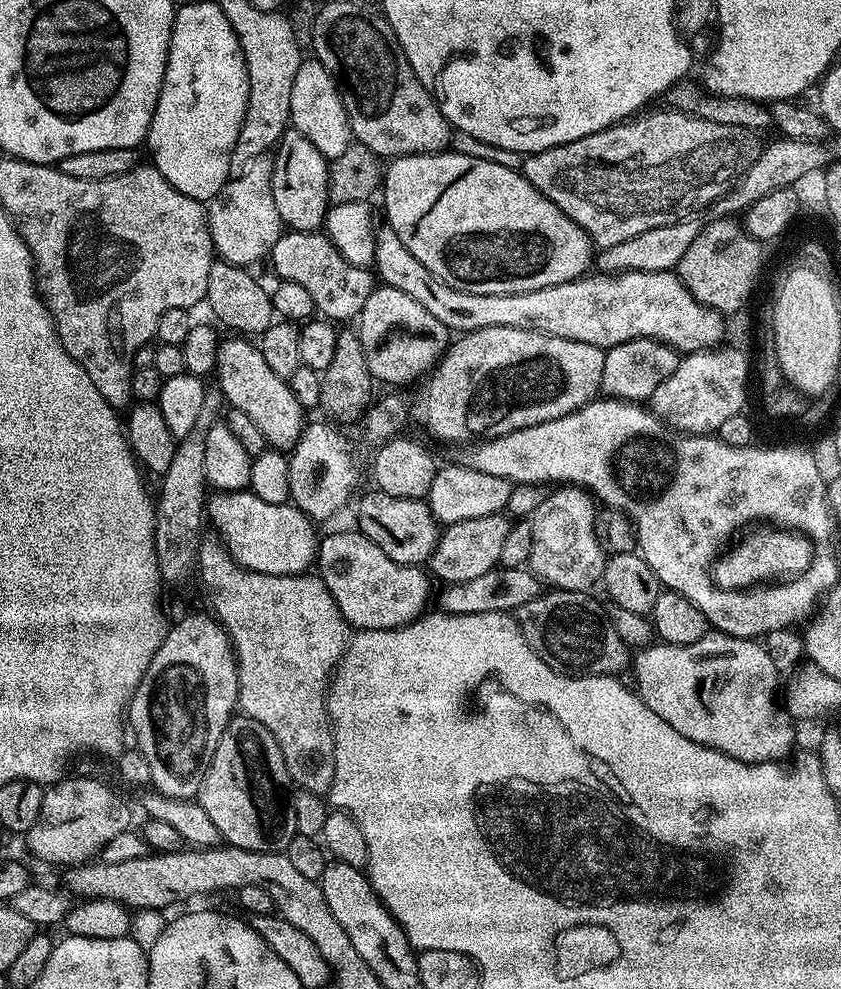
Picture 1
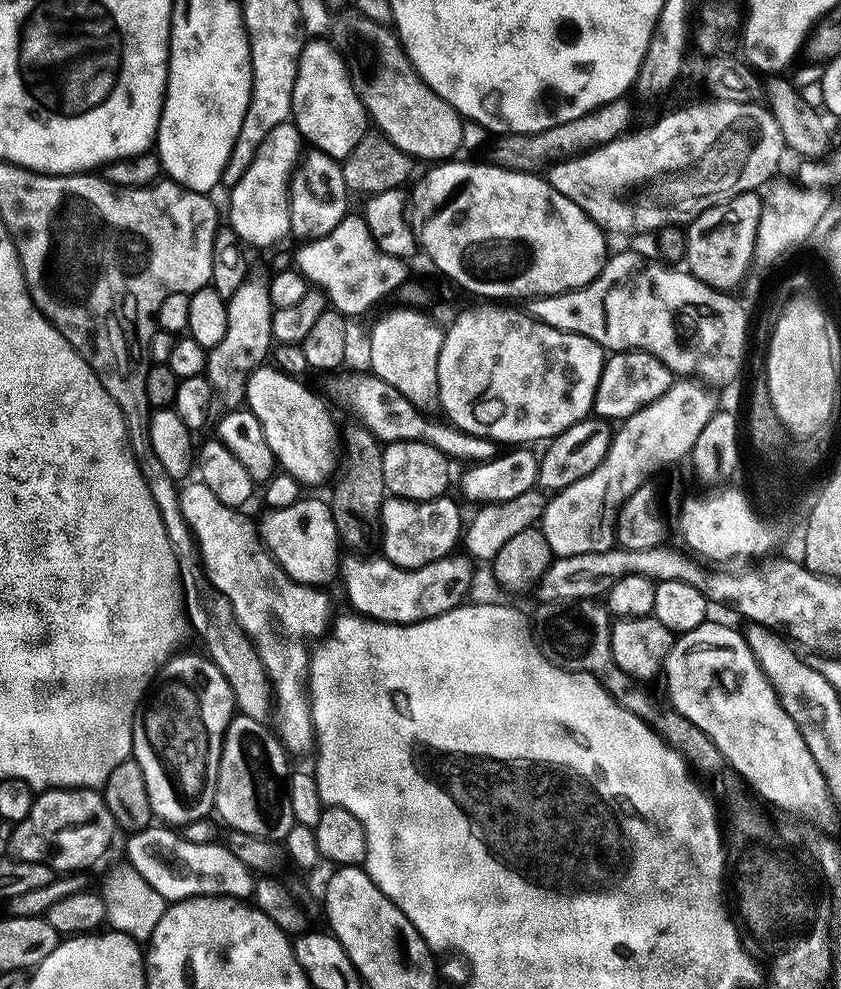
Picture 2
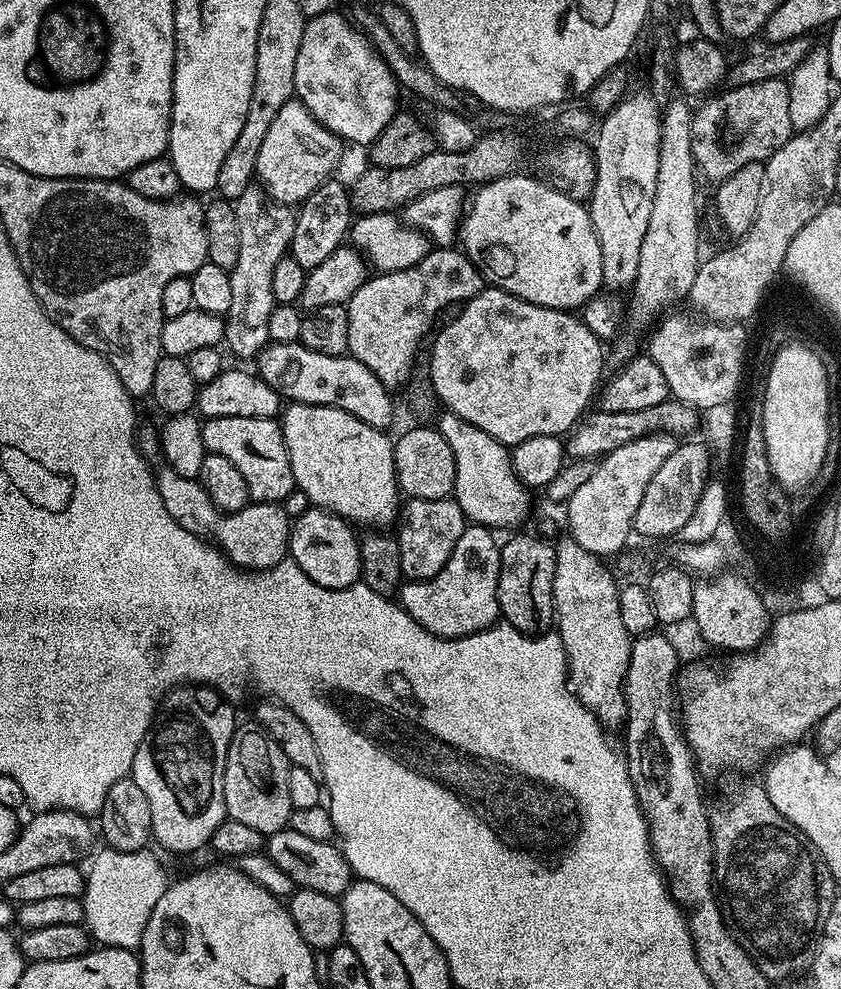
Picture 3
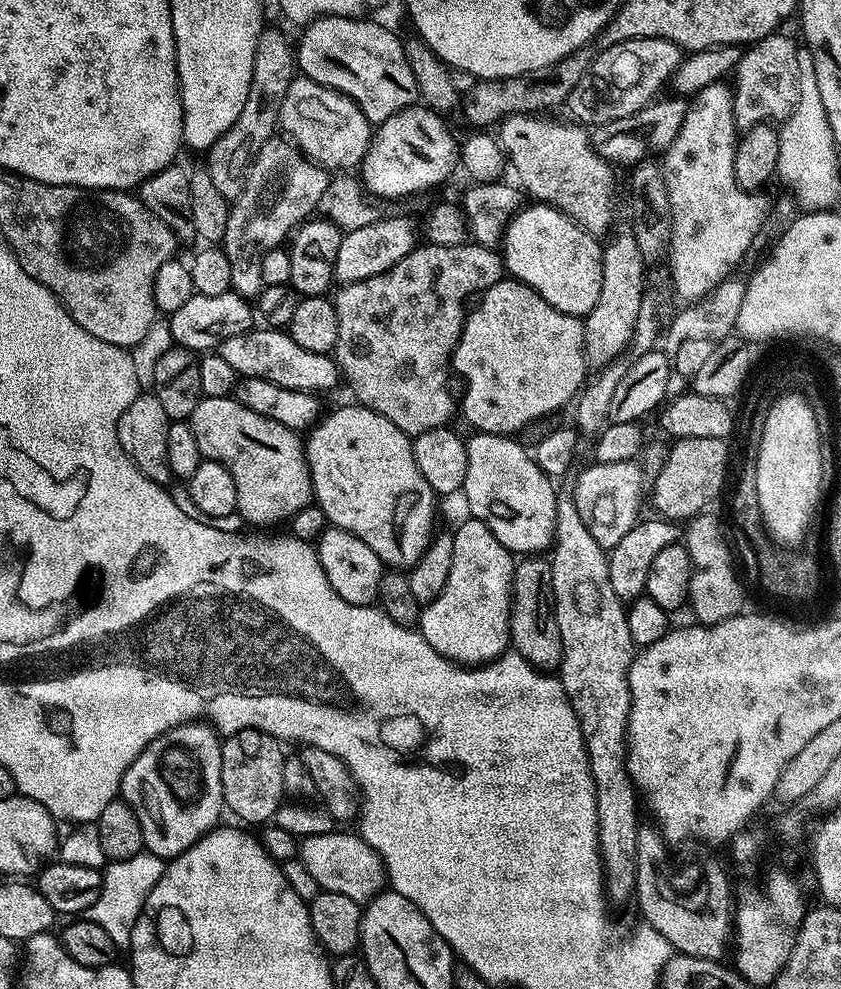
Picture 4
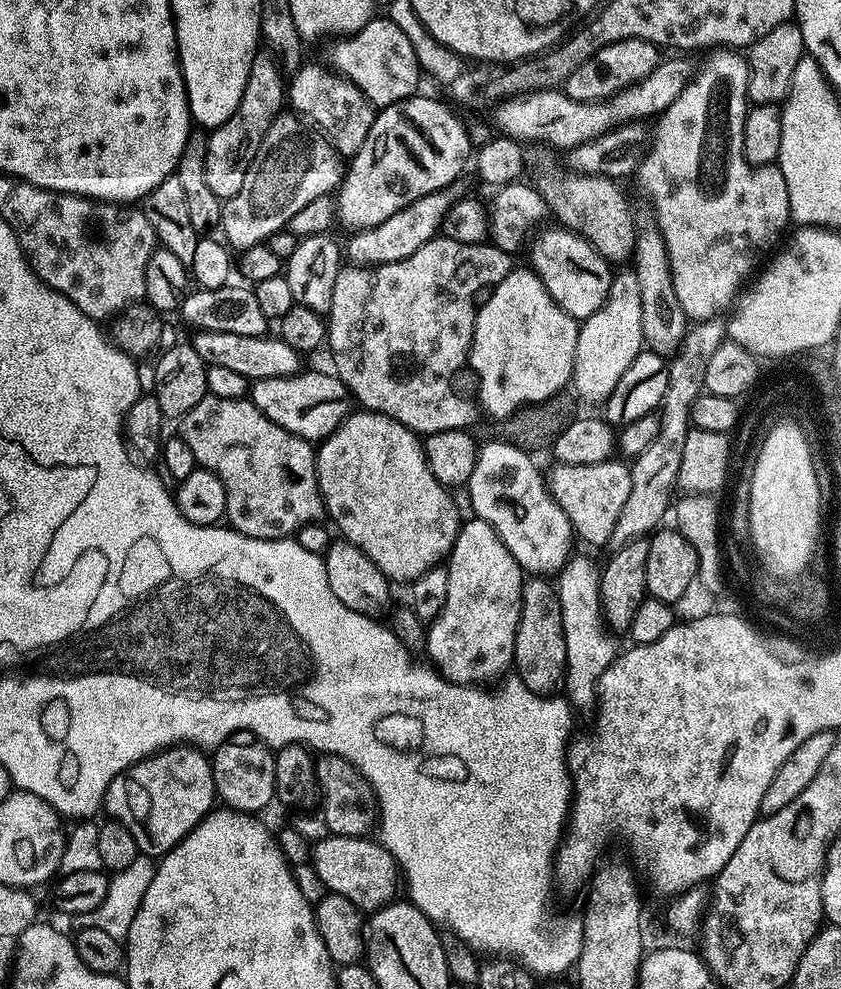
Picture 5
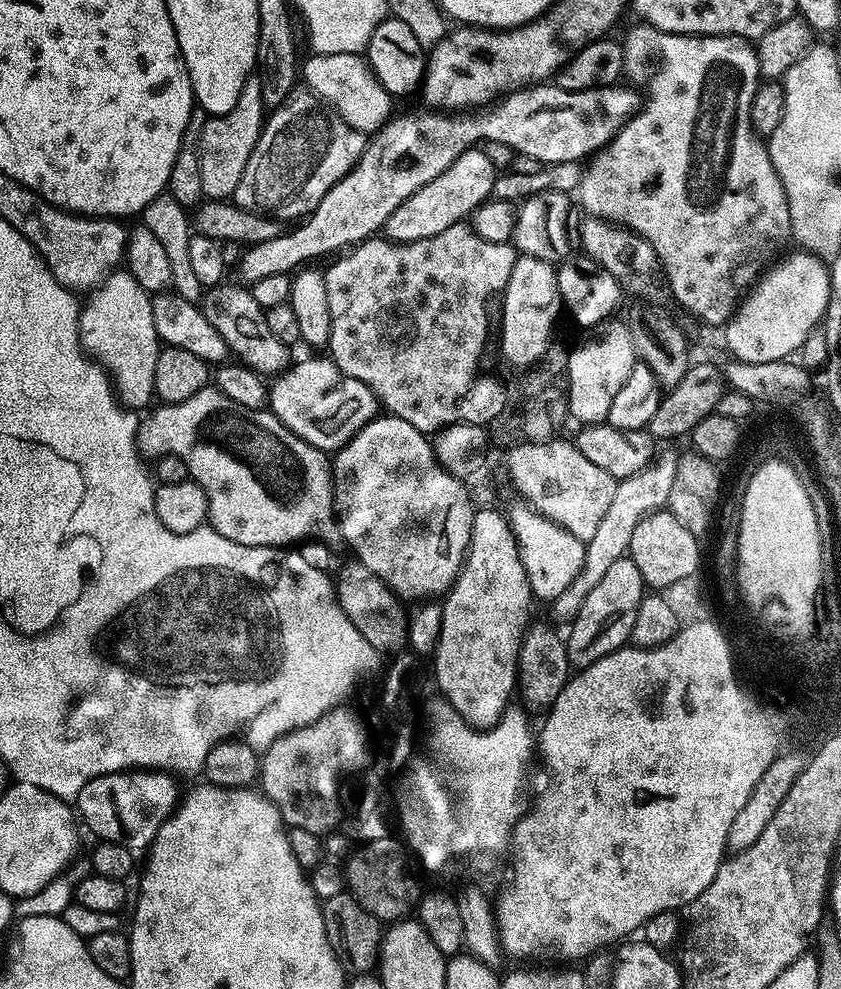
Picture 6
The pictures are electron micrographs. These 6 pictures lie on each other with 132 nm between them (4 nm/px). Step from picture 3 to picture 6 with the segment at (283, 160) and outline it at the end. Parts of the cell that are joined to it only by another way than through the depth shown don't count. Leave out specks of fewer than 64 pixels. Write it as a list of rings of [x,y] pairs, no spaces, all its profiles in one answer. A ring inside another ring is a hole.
[[[351,52],[329,56],[312,54],[309,57],[309,60],[305,64],[303,61],[302,64],[303,83],[351,128],[365,134],[374,134],[382,125],[388,123],[394,112],[392,109],[394,97],[372,73],[372,66],[363,55]]]

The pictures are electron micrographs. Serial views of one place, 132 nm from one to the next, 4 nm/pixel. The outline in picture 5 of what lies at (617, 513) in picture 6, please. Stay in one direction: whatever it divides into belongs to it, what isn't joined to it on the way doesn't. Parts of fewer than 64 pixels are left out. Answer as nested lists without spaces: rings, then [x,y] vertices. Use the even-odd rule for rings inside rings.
[[[719,319],[696,322],[685,332],[684,341],[680,343],[679,350],[676,351],[675,356],[671,357],[668,366],[668,389],[664,395],[662,415],[660,416],[660,429],[654,442],[650,442],[650,446],[646,446],[646,450],[642,450],[642,454],[631,461],[630,498],[626,498],[626,506],[622,506],[622,514],[618,514],[618,522],[612,531],[610,544],[613,549],[618,549],[623,544],[629,544],[631,540],[647,537],[661,523],[659,520],[667,512],[669,515],[670,501],[673,499],[672,487],[674,489],[677,487],[680,478],[682,450],[686,447],[686,434],[690,427],[692,407],[697,398],[702,395],[702,389],[706,382],[706,366],[710,366],[710,358],[714,358],[714,350],[718,350],[718,346],[725,343],[725,340],[726,328]]]

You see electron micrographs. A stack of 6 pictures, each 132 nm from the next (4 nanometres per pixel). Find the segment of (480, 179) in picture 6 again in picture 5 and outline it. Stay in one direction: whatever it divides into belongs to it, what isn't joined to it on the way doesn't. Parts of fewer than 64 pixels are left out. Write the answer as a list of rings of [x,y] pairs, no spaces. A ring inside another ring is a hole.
[[[451,187],[441,188],[439,192],[431,192],[398,210],[398,214],[390,214],[386,222],[378,222],[373,228],[362,228],[351,233],[346,244],[346,256],[353,265],[375,266],[377,264],[389,264],[410,258],[418,246],[422,246],[427,240],[432,240],[444,226],[444,216],[456,203],[457,193],[452,193]]]

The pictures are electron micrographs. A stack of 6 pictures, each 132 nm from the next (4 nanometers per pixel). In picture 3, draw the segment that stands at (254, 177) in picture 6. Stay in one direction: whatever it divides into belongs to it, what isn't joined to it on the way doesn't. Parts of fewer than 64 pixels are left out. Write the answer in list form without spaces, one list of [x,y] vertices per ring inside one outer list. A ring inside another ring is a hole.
[[[253,186],[234,201],[238,214],[239,253],[238,263],[230,273],[231,301],[224,321],[224,344],[234,355],[248,361],[259,356],[269,343],[270,314],[278,307],[272,285],[275,268],[280,259],[289,255],[296,225],[296,212],[289,205],[264,204],[264,200],[265,193]]]

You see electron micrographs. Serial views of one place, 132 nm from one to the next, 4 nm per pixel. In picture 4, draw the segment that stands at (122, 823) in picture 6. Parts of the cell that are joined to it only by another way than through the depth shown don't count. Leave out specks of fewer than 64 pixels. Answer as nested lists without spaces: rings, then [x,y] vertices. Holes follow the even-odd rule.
[[[211,723],[179,724],[149,742],[142,750],[142,754],[134,758],[134,762],[120,780],[120,796],[132,807],[134,814],[138,814],[138,822],[144,835],[144,847],[149,853],[152,851],[156,855],[153,857],[178,857],[221,823],[220,812],[225,811],[222,794],[221,743],[221,737]]]

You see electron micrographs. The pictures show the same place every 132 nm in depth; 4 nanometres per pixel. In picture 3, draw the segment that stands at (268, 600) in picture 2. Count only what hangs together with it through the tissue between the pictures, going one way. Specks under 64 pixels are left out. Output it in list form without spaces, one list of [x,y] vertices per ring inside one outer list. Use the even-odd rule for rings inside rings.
[[[161,466],[160,469],[155,469],[154,483],[162,498],[162,506],[166,506],[166,514],[170,514],[170,518],[174,518],[178,526],[190,530],[195,536],[211,538],[215,547],[219,548],[237,568],[273,568],[289,555],[290,518],[283,503],[250,502],[242,510],[223,513],[214,506],[214,502],[210,502],[210,494],[204,492],[199,479],[182,478],[178,470]]]

